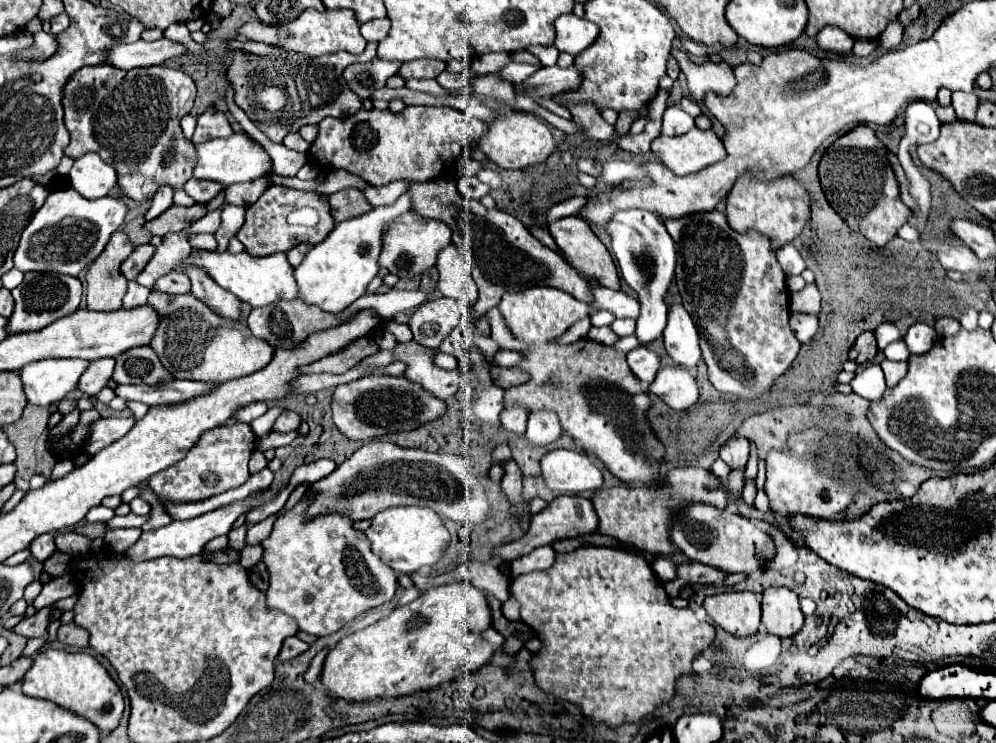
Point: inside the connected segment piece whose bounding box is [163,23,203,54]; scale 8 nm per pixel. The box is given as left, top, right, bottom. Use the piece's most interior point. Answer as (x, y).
(179, 32)

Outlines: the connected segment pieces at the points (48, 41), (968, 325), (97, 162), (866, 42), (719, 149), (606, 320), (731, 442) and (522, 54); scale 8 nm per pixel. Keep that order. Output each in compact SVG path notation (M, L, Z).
M40 31L34 35L34 45L32 45L22 57L38 57L38 59L46 59L48 55L52 55L54 49L56 49L56 37L54 37L52 33Z
M968 307L962 315L960 315L960 325L964 327L964 329L968 329L968 331L974 331L976 327L978 327L978 311L974 309L974 307Z
M84 153L82 157L74 159L70 183L80 195L96 199L100 195L106 195L116 185L116 171L96 153Z
M856 39L852 55L856 57L868 57L878 47L878 39Z
M698 127L680 137L656 137L652 141L652 151L676 175L696 173L726 157L726 149L716 133L712 129L702 131Z
M598 311L598 313L592 313L592 315L590 315L590 321L592 321L592 325L596 325L596 327L610 325L614 319L616 319L616 317L614 317L614 313L610 315L610 311Z
M734 435L734 437L730 437L730 439L722 445L722 449L720 449L720 459L724 459L732 469L736 469L736 467L746 465L748 453L750 453L748 439Z
M526 50L517 51L516 53L513 53L511 55L511 60L514 61L514 62L517 62L517 63L533 64L533 65L536 65L539 68L542 66L539 59Z

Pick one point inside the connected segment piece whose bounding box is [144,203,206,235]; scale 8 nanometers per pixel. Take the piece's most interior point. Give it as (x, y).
(176, 218)

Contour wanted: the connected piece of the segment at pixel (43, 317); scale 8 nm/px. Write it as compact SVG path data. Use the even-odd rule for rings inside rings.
M26 273L24 281L16 289L12 289L12 297L14 297L14 313L10 315L10 319L6 323L8 335L40 331L42 327L46 327L46 325L54 323L56 319L62 319L78 309L80 297L82 297L82 285L76 277L68 277L68 275Z

